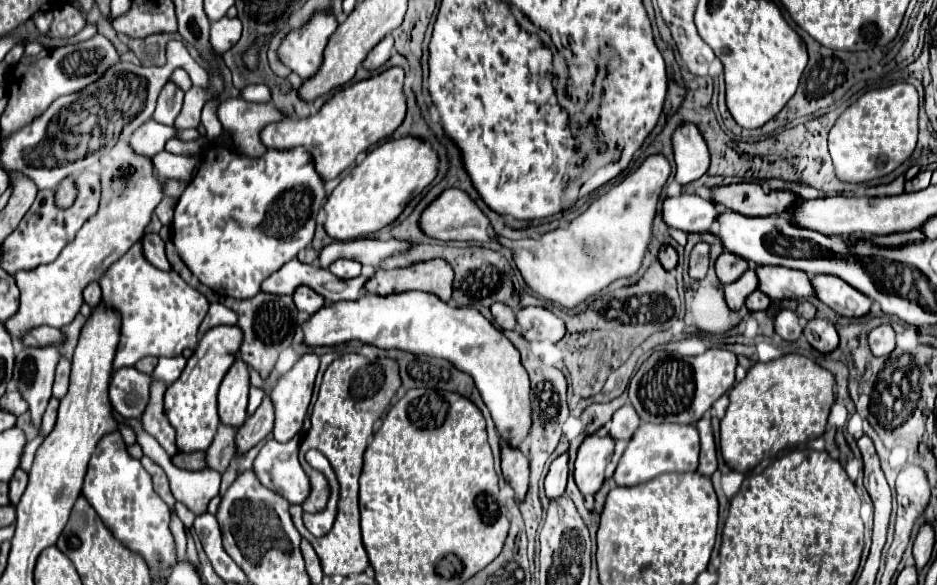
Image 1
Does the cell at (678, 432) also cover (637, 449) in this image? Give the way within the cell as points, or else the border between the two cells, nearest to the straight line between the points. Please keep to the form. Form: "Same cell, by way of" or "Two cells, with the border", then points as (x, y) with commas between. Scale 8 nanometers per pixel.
Same cell, by way of (654, 446)

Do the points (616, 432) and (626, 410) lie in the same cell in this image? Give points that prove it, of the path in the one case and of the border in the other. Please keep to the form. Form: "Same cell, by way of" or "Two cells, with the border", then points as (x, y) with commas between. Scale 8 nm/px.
Same cell, by way of (617, 421)

